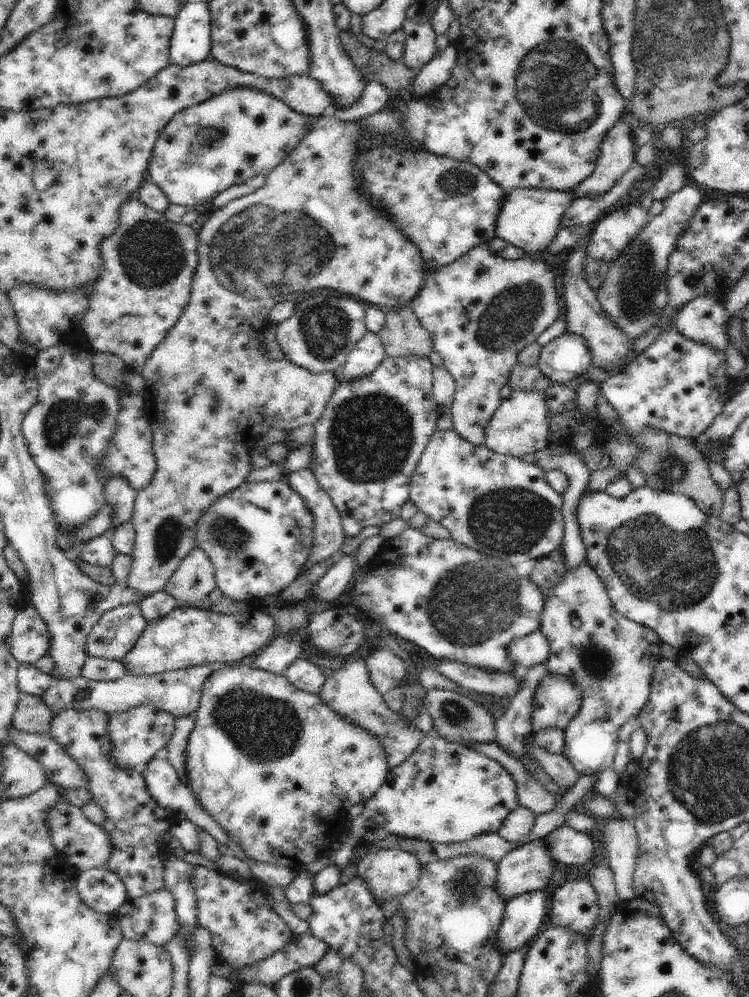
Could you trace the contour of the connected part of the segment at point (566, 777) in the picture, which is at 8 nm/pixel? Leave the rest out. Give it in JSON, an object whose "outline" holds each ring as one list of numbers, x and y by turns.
{"outline":[[534,736,525,739,526,752,532,754,539,766,561,788,569,791,581,777,579,772,564,754,554,754,537,747,533,742]]}

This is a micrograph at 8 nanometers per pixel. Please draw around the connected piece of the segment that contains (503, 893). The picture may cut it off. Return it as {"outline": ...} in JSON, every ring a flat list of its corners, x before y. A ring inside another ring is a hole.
{"outline":[[543,838,540,841,526,843,511,850,497,864,496,892,505,901,505,904,508,904,513,898,519,897,521,894,542,891,550,882,554,866,556,866,556,861,550,856,549,848,543,842]]}

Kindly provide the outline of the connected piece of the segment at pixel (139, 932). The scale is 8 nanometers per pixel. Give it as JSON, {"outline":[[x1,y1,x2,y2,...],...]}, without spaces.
{"outline":[[166,888,137,899,127,898,125,903,114,913,118,917,122,936,126,939,154,943,163,947,181,932,181,922,175,911,175,898]]}

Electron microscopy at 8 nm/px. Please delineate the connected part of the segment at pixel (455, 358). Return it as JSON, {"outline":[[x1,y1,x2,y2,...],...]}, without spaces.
{"outline":[[482,243,454,262,427,272,423,288,410,302,410,308,432,335,434,350,444,360,442,366,454,377,455,393,450,408,453,429,474,446,485,446,486,427,503,401,500,390,517,365,519,352,558,320,560,306,556,287,556,274,546,261,530,257,507,259,496,254,490,243]]}

